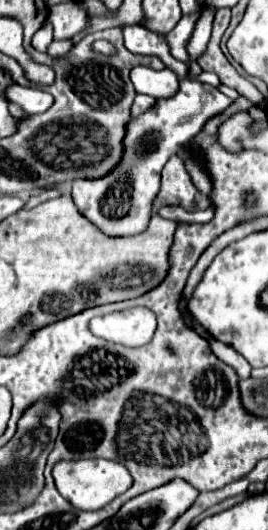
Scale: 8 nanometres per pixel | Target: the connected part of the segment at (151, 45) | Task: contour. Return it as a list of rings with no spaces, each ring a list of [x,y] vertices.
[[[125,26],[123,34],[125,34],[125,48],[129,48],[129,52],[155,54],[165,62],[167,68],[173,68],[175,72],[179,72],[181,78],[187,76],[187,64],[173,60],[165,34],[157,34],[145,26]]]

